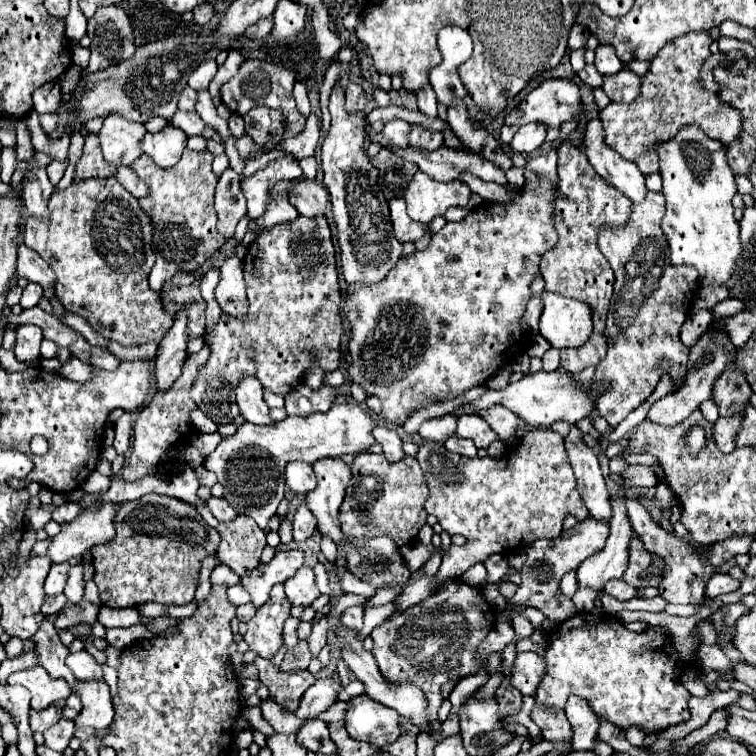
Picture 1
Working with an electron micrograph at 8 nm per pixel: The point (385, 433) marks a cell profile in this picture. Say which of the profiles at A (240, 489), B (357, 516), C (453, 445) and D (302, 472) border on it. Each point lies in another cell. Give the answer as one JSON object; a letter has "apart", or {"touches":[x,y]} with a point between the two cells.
{"A":{"touches":[373,430]},"B":{"touches":[392,461]},"C":"apart","D":"apart"}

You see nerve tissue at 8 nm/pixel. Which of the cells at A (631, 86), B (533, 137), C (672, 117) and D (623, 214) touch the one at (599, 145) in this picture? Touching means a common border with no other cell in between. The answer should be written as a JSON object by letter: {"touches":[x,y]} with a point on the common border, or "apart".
{"A":"apart","B":"apart","C":{"touches":[617,151]},"D":{"touches":[605,179]}}

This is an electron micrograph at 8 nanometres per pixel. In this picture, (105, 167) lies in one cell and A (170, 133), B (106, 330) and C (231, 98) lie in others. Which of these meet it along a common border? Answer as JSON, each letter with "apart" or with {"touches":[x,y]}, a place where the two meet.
{"A":"apart","B":{"touches":[94,177]},"C":"apart"}

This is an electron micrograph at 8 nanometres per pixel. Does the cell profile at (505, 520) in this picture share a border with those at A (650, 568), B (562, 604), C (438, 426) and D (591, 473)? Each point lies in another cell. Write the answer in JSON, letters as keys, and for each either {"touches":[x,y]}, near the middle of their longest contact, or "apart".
{"A":"apart","B":{"touches":[543,538]},"C":{"touches":[430,441]},"D":{"touches":[575,477]}}

